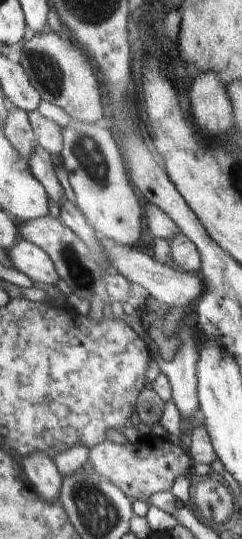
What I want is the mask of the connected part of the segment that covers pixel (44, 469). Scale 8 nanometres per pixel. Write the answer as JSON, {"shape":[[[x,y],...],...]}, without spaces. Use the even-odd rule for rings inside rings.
{"shape":[[[37,452],[36,455],[25,456],[21,464],[30,484],[43,500],[60,500],[62,476],[51,458],[47,458],[43,452]]]}

